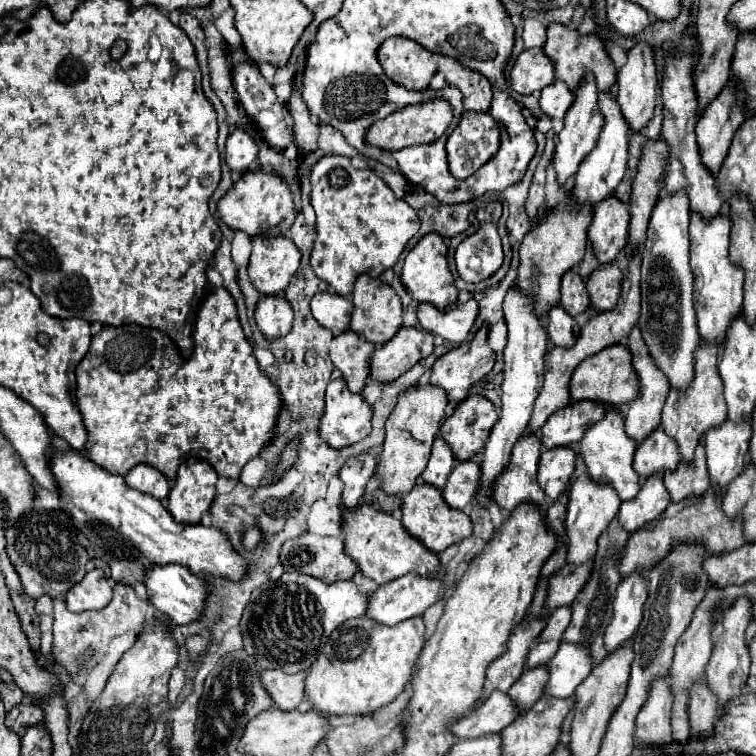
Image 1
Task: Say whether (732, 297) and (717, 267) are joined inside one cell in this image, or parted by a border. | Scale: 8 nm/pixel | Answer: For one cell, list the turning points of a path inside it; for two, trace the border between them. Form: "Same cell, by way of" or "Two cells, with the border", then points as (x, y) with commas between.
Same cell, by way of (727, 283)

